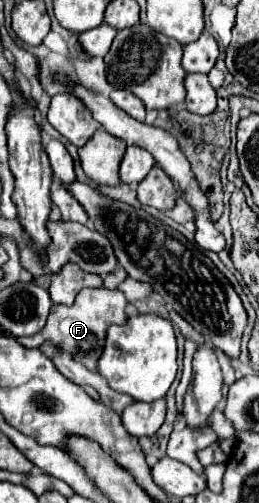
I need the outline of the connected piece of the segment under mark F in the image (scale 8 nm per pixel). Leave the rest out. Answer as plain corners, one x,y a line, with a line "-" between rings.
83,289
71,307
67,305
53,305
51,313
47,317
47,325
43,327
43,333
37,333
33,337
21,337
19,343
25,347
39,347
45,339
53,341
59,349
69,351
77,361
83,361
91,371
95,371
95,361
99,359
103,345
105,345
105,335
109,325
123,325
127,323
127,299
119,289

